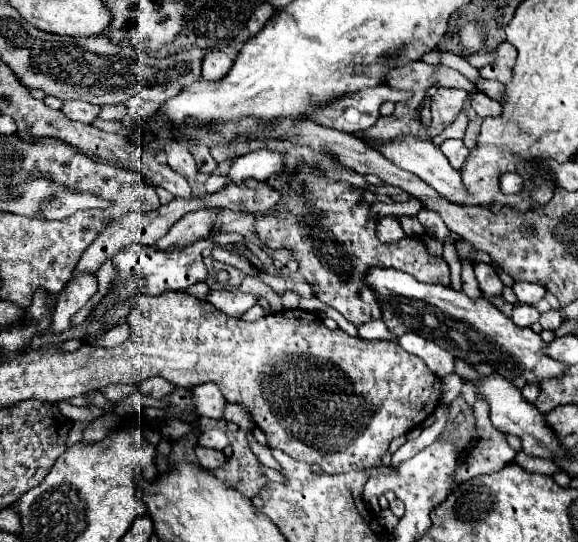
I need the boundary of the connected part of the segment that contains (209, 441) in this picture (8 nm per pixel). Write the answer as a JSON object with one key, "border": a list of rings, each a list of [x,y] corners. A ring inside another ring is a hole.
{"border":[[[210,428],[210,430],[206,430],[206,432],[202,432],[202,434],[198,436],[198,444],[200,444],[200,446],[204,446],[204,448],[224,450],[224,448],[230,444],[230,440],[228,440],[228,436],[226,436],[226,432],[224,432],[224,430]]]}

